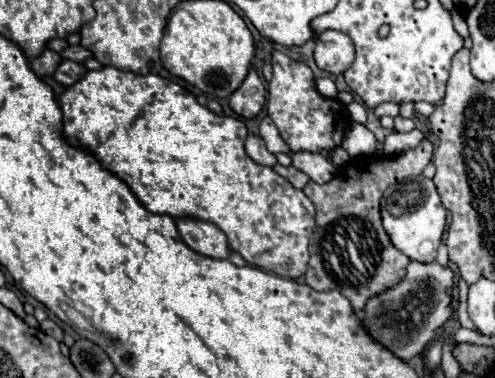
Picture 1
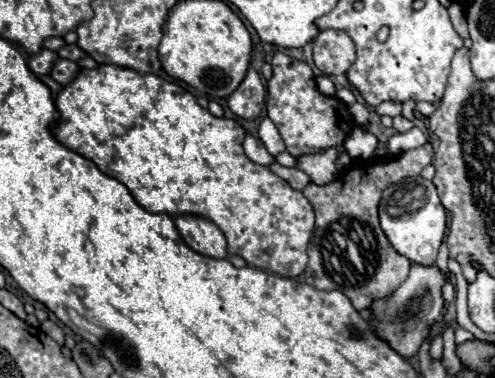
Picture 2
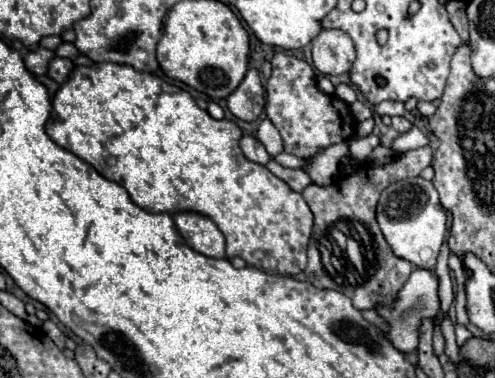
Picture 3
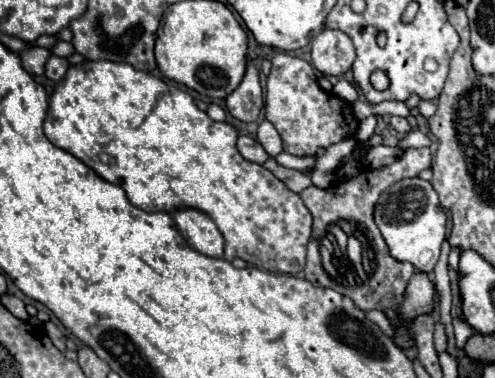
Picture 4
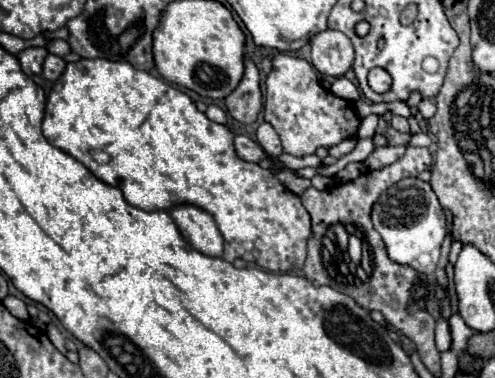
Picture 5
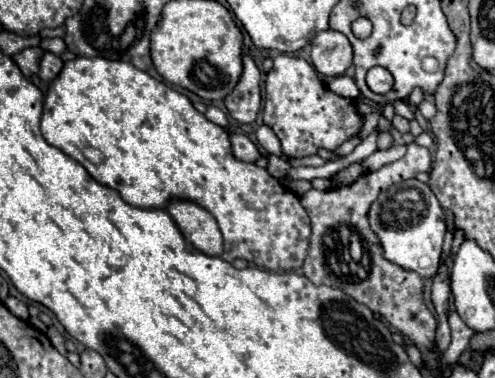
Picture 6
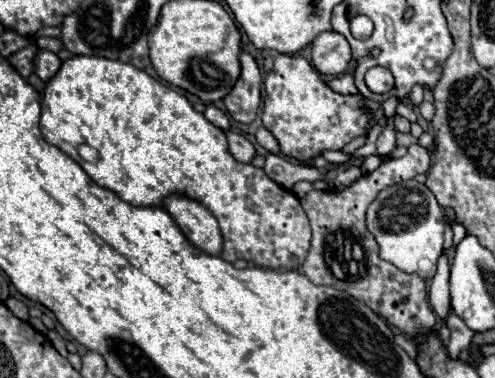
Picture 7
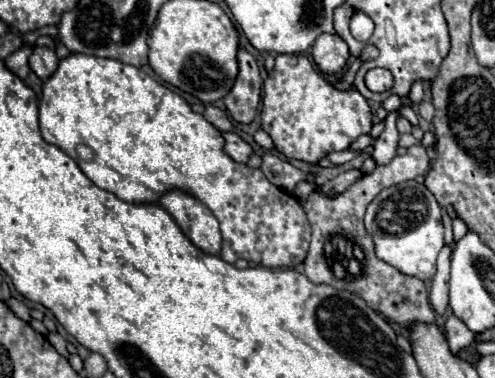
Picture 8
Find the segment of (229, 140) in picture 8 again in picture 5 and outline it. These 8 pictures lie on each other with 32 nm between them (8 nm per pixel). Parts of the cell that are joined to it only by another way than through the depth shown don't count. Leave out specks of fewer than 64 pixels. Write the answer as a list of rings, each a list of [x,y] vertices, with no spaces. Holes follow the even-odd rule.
[[[236,136],[234,146],[236,146],[238,156],[246,162],[262,162],[266,158],[266,152],[262,150],[262,146],[248,136]]]

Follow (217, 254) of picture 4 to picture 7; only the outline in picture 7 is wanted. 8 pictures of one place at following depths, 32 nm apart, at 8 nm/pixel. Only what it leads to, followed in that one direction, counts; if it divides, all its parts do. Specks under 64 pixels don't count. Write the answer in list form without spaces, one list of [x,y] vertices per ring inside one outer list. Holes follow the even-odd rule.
[[[176,194],[164,200],[164,208],[166,212],[170,212],[178,228],[198,250],[212,256],[220,256],[222,232],[208,208],[204,208],[196,200],[190,200],[186,196],[176,196]]]

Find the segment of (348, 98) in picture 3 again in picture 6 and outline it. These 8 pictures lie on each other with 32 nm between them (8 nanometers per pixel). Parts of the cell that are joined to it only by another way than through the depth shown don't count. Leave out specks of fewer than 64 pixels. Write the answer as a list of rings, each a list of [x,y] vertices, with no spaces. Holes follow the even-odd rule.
[[[347,75],[334,78],[328,83],[328,89],[346,98],[358,99],[360,96],[360,91],[354,80]]]

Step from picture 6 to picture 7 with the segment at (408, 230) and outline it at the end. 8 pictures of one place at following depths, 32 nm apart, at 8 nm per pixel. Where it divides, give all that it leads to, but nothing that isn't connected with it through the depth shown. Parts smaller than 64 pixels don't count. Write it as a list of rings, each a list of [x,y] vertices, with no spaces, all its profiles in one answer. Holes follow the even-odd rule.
[[[416,180],[394,184],[378,194],[366,212],[368,230],[376,236],[380,256],[404,272],[416,272],[420,278],[436,274],[436,262],[442,254],[444,236],[444,210],[434,194]]]

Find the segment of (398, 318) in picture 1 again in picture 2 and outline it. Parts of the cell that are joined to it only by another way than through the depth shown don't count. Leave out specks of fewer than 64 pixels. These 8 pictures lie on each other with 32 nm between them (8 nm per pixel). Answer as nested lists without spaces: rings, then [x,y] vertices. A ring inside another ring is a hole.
[[[412,264],[408,278],[390,296],[378,298],[370,304],[370,326],[374,328],[376,336],[384,340],[402,358],[412,358],[414,354],[418,354],[422,342],[426,342],[432,336],[432,328],[438,322],[442,322],[446,314],[442,286],[446,284],[446,280],[450,280],[450,276],[450,272],[442,272],[436,264]]]

